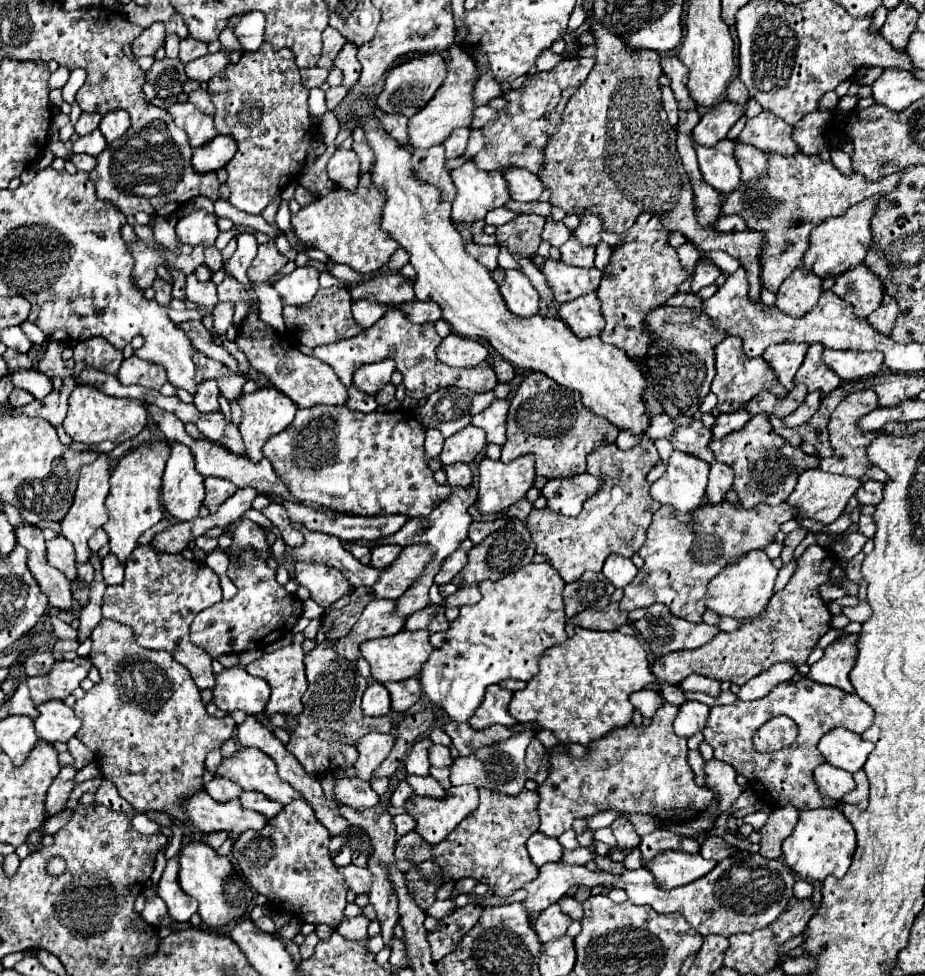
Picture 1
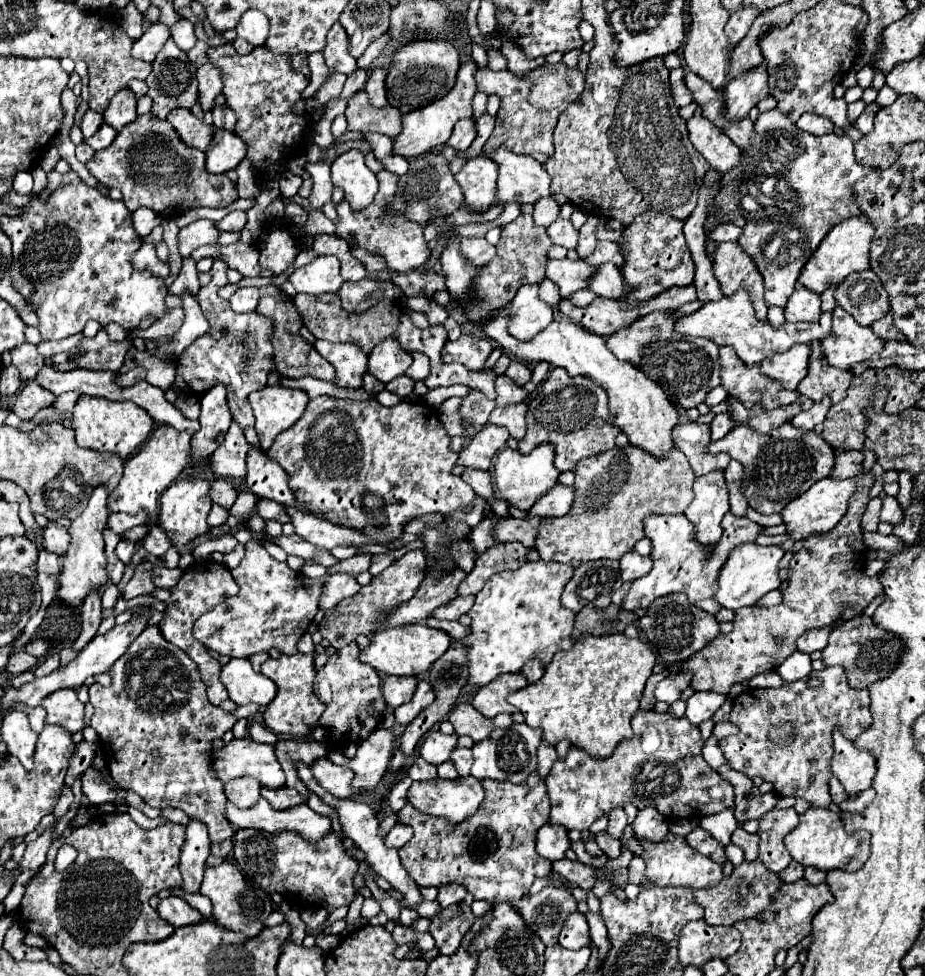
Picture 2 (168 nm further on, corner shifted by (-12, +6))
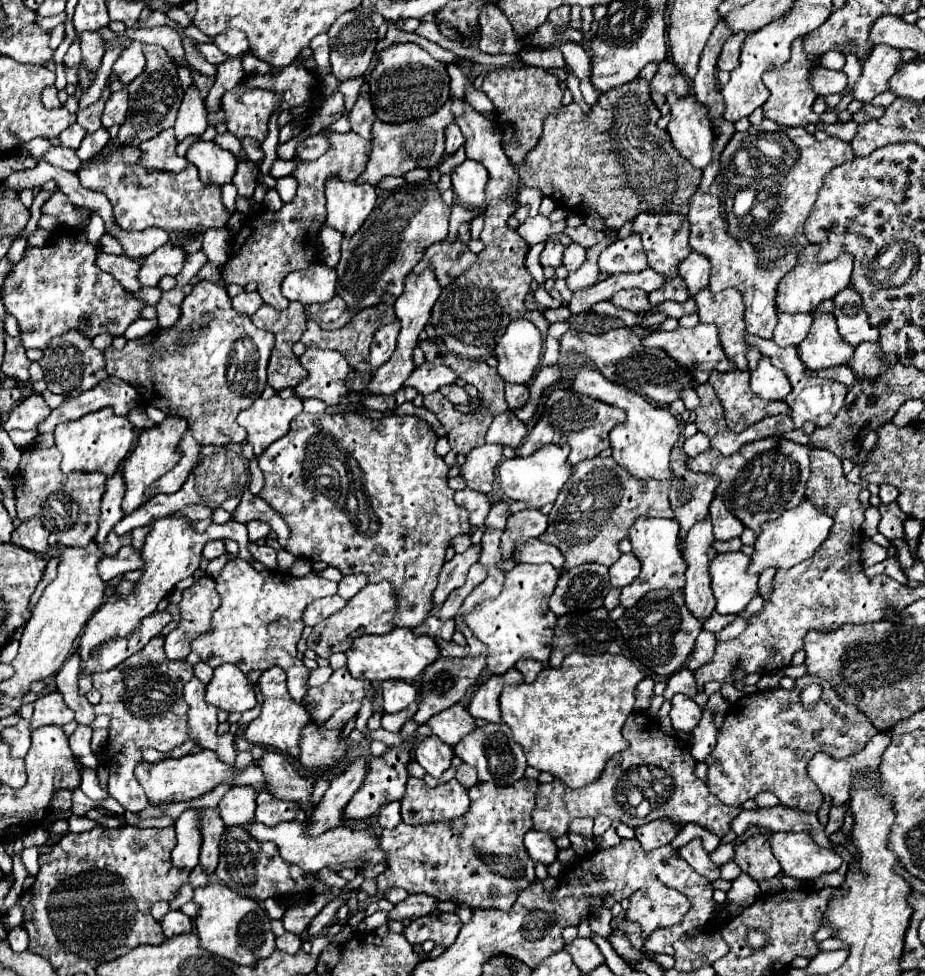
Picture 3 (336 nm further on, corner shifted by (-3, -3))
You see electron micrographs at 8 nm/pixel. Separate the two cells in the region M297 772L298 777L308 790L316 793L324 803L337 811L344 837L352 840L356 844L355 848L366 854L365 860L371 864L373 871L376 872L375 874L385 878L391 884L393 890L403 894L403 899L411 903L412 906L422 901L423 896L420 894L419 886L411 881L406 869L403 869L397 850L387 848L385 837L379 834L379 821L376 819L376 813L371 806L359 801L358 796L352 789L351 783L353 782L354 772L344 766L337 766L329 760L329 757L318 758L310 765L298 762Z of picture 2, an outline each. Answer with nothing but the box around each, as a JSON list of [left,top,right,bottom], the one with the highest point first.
[[310,757,358,799],[297,762,423,906]]

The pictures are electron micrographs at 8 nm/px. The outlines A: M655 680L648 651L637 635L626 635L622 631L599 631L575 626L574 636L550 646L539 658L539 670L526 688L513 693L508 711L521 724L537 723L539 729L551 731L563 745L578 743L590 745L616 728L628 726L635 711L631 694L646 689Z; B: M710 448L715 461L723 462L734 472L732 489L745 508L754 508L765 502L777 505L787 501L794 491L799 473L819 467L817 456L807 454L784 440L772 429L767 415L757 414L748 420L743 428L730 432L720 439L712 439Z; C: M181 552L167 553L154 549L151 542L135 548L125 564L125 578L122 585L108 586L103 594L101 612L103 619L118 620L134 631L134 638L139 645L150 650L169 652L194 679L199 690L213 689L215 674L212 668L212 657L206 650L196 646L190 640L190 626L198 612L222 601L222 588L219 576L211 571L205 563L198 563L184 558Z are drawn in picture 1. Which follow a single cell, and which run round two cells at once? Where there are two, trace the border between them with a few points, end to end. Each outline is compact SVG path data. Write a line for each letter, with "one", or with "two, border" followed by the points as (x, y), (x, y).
A: one
B: one
C: one

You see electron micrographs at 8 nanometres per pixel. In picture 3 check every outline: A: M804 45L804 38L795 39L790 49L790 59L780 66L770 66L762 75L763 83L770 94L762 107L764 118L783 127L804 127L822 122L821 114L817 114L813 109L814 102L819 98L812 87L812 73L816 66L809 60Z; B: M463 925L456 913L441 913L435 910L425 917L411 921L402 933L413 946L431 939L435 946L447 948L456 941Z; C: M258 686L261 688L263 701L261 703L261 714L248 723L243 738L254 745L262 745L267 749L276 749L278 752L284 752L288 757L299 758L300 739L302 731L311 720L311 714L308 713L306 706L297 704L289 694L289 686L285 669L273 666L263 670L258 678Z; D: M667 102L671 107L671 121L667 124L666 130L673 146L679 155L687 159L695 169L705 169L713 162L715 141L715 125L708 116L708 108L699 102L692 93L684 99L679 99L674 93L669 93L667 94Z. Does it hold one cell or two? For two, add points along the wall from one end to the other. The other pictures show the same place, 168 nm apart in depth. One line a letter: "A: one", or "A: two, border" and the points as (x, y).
A: one
B: one
C: one
D: one

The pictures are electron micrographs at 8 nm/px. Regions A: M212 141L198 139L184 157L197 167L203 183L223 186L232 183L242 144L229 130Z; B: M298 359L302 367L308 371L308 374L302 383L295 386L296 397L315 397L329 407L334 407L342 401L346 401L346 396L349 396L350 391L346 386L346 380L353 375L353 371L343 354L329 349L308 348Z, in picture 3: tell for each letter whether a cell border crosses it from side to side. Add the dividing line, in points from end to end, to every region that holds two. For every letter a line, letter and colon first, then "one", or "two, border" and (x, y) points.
A: two, border (212, 141), (222, 148), (228, 149), (237, 158)
B: one

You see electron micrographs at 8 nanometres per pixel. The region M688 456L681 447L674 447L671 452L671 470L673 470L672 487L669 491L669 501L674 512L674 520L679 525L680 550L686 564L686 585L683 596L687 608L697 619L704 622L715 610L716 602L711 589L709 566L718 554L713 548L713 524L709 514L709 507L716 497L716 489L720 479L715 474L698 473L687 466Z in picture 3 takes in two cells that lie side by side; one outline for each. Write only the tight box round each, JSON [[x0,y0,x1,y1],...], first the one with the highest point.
[[669,447,720,537],[680,516,718,622]]

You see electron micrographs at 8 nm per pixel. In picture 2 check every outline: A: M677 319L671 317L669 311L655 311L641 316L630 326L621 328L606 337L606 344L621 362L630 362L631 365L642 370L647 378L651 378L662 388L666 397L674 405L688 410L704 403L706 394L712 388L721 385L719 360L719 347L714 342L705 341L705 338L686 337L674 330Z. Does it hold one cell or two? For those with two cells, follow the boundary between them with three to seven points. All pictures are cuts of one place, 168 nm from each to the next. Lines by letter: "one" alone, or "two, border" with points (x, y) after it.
A: one

